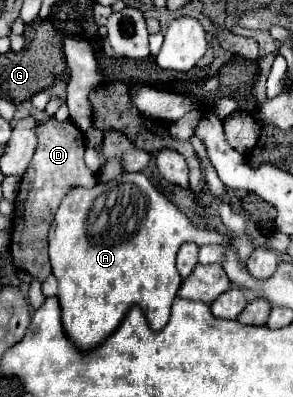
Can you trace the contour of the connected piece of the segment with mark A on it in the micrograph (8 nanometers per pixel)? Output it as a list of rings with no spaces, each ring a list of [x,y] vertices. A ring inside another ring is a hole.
[[[122,174],[112,182],[98,182],[94,188],[72,190],[58,208],[50,228],[50,264],[58,280],[62,326],[68,340],[80,352],[94,350],[120,326],[132,306],[142,308],[154,332],[162,330],[182,282],[176,270],[176,254],[184,242],[210,244],[210,232],[194,228],[186,214],[160,194],[144,174]]]

